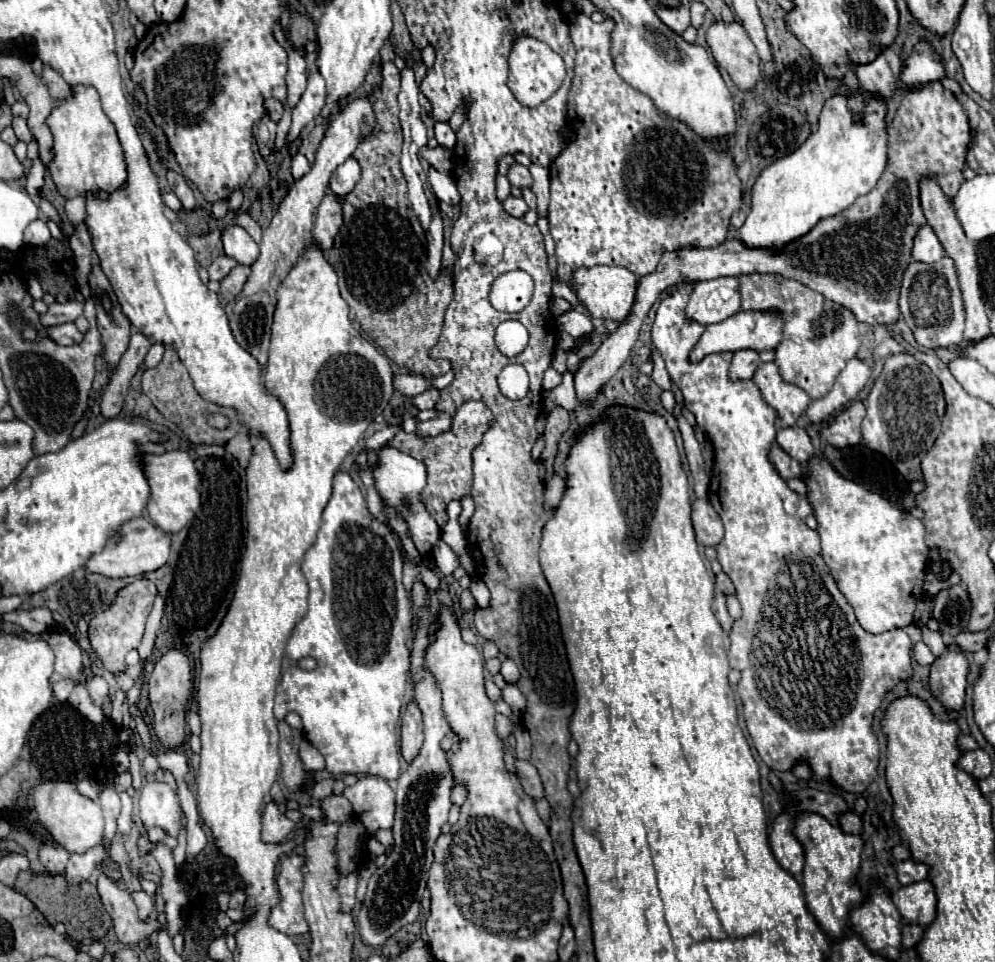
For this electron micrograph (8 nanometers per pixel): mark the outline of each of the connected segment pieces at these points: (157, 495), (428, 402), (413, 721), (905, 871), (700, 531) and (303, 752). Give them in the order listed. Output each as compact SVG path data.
M171 450L161 456L145 454L143 460L145 460L145 476L151 486L151 498L147 504L147 512L161 530L169 534L179 532L195 518L197 510L201 508L201 494L199 494L201 476L195 468L195 460L185 450Z
M437 388L425 390L423 394L417 394L417 396L413 398L413 404L415 404L419 410L435 408L435 404L437 404L437 400L439 400L439 394L441 394L441 390L437 390Z
M409 704L403 714L401 722L401 754L407 762L413 762L413 758L419 754L423 744L423 724L421 724L421 712L417 704Z
M905 860L897 864L897 878L901 882L901 886L909 886L915 882L923 882L927 880L927 866L925 864L917 864L913 860Z
M695 500L691 504L691 520L697 542L703 546L715 546L723 538L723 524L721 518L715 514L709 500Z
M307 740L301 742L299 756L301 756L301 760L303 760L303 764L305 764L307 770L317 772L317 770L323 770L323 768L325 768L325 760L323 760L323 756L321 756L319 750L317 750L315 746L311 746Z

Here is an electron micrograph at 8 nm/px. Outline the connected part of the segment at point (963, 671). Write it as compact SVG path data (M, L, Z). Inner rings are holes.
M947 650L931 664L931 690L949 710L963 706L967 674L969 662L961 650Z

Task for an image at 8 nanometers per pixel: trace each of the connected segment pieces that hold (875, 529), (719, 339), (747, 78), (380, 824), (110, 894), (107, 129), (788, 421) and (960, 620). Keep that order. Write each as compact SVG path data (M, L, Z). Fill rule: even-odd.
M813 456L801 464L805 484L809 488L807 500L817 518L817 534L821 538L821 556L831 568L839 590L855 610L859 624L871 634L883 634L895 628L913 624L913 612L923 598L923 580L929 548L925 544L925 526L919 518L895 508L887 498L867 490L863 484L843 478L825 458Z
M737 312L729 320L723 320L719 324L711 324L705 328L703 336L691 350L691 362L699 362L709 354L719 352L737 352L737 350L775 350L781 342L781 318L777 318L775 312Z
M717 20L709 26L707 44L719 68L727 70L731 80L741 90L753 90L761 78L761 58L757 56L755 44L739 22Z
M361 776L353 786L345 788L343 796L351 802L353 814L369 838L373 838L377 830L393 826L395 792L383 778Z
M99 876L97 890L105 910L113 918L115 934L119 942L123 942L125 946L149 942L155 932L161 932L167 926L167 922L161 920L159 916L149 916L141 920L139 910L131 900L129 892L113 884L113 880L109 880L107 876Z
M73 86L67 98L53 100L53 110L45 124L53 134L53 154L55 158L47 164L47 170L63 198L73 198L77 194L89 194L103 190L113 194L121 190L127 182L125 154L117 136L113 122L101 108L99 92L93 86Z
M773 362L761 364L753 376L753 382L759 388L763 400L777 412L777 420L775 420L777 430L795 426L797 418L805 412L805 408L811 402L805 390L793 384L785 384L781 380L777 366Z
M949 586L941 590L933 602L933 618L939 622L941 632L957 636L967 628L971 600L963 586Z

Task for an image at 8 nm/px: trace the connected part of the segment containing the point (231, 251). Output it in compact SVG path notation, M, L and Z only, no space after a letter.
M237 224L223 230L223 248L225 254L235 258L239 264L253 264L259 256L259 246L253 242L253 238Z

